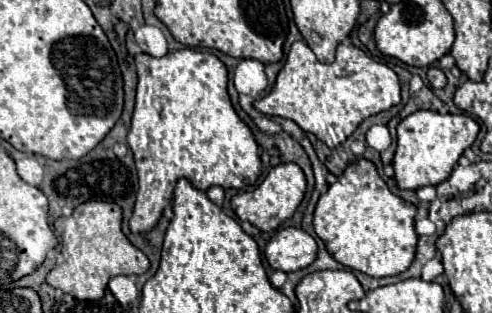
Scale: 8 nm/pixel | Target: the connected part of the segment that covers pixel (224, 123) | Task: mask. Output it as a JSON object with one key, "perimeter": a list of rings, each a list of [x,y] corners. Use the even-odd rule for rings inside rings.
{"perimeter":[[[180,49],[160,59],[140,53],[136,57],[136,73],[138,73],[136,105],[132,115],[132,127],[128,133],[128,145],[134,153],[138,169],[138,193],[134,213],[130,217],[132,233],[150,231],[158,223],[164,205],[172,201],[172,191],[180,177],[186,177],[196,189],[202,191],[206,191],[212,185],[220,185],[224,189],[226,187],[244,189],[256,183],[260,175],[258,145],[248,125],[244,125],[242,119],[232,109],[226,91],[228,71],[216,55],[200,49]]]}

